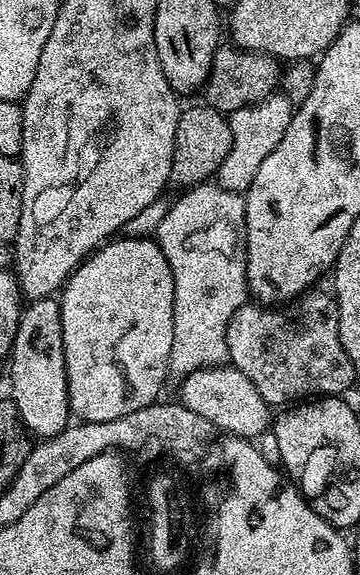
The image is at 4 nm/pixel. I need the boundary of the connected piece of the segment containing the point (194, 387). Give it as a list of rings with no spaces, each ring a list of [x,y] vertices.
[[[216,365],[202,367],[182,378],[179,401],[183,407],[199,417],[204,417],[216,427],[216,430],[228,436],[241,439],[256,440],[264,432],[270,430],[273,413],[253,381],[236,367]]]

